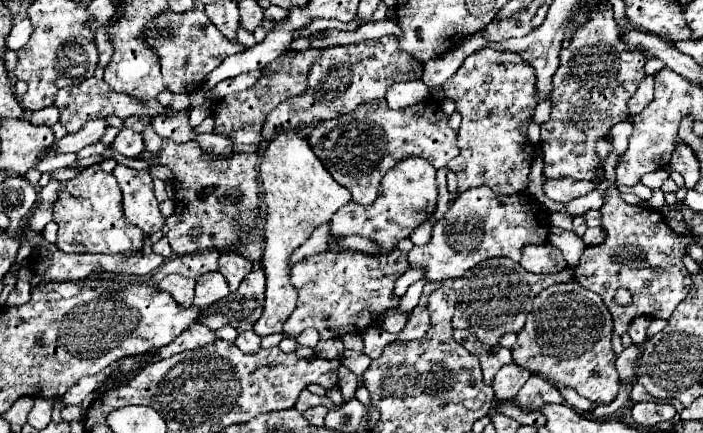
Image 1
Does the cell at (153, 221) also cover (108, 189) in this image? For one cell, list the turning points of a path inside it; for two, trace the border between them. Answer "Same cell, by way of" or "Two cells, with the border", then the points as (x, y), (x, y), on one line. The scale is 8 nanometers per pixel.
Two cells, with the border (113, 173), (122, 192), (122, 209), (125, 220), (129, 224), (138, 226), (143, 230), (144, 235)

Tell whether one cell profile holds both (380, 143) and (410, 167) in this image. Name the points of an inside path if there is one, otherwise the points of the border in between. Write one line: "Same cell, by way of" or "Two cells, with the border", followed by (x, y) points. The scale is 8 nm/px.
Two cells, with the border (370, 205), (377, 199), (379, 186), (385, 174), (395, 166), (398, 166), (399, 162), (402, 162), (405, 158), (424, 158), (436, 169)

